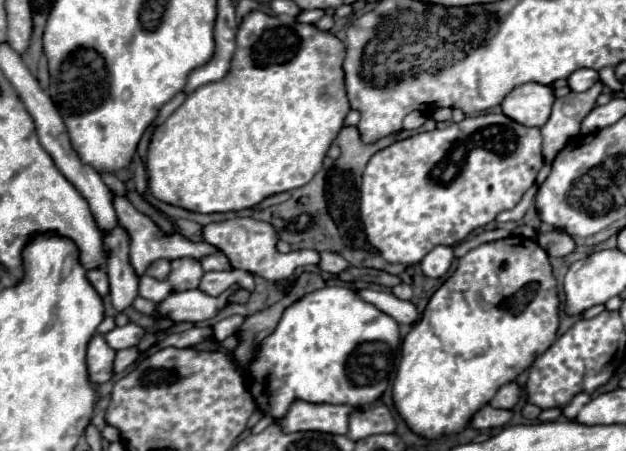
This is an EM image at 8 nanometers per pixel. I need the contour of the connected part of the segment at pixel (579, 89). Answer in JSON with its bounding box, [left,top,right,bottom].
[567,69,599,93]

